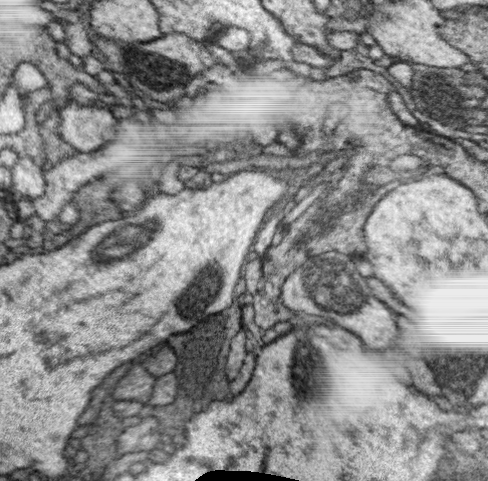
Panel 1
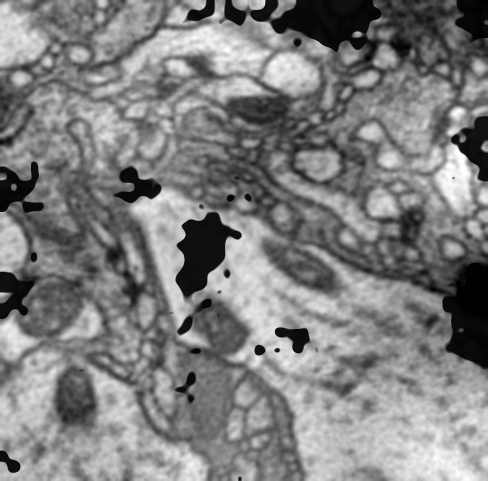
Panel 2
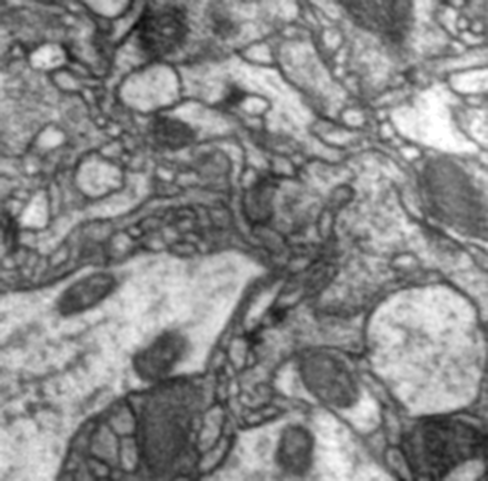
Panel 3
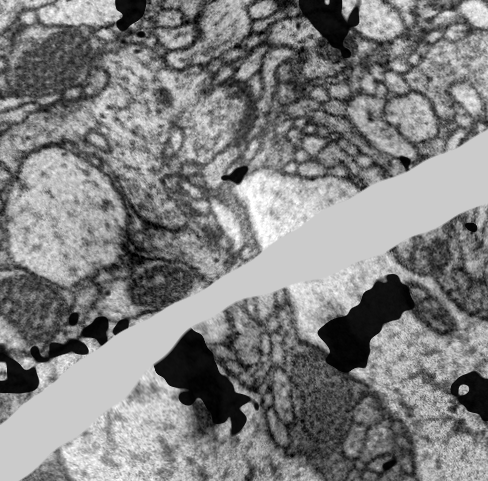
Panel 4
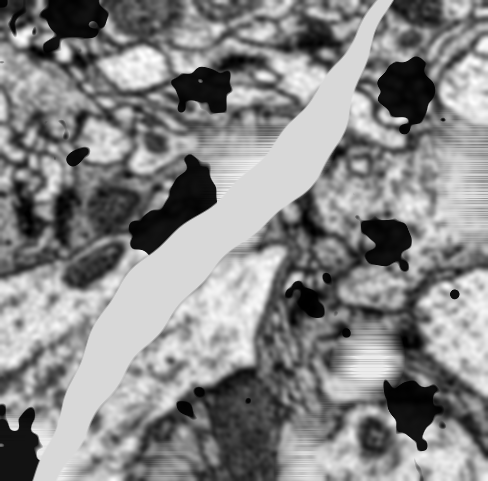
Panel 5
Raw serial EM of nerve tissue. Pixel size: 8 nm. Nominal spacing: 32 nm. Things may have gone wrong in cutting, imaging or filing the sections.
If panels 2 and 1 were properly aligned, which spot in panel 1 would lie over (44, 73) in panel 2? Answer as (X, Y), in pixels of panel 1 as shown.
(377, 64)

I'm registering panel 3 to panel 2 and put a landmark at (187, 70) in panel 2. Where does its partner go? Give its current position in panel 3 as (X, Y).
(241, 107)

